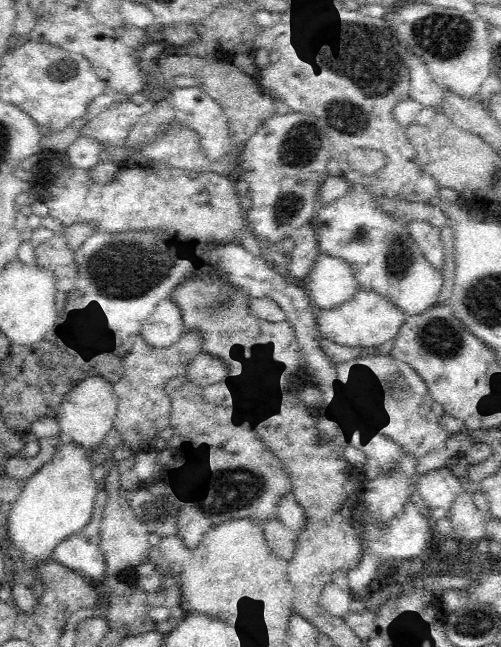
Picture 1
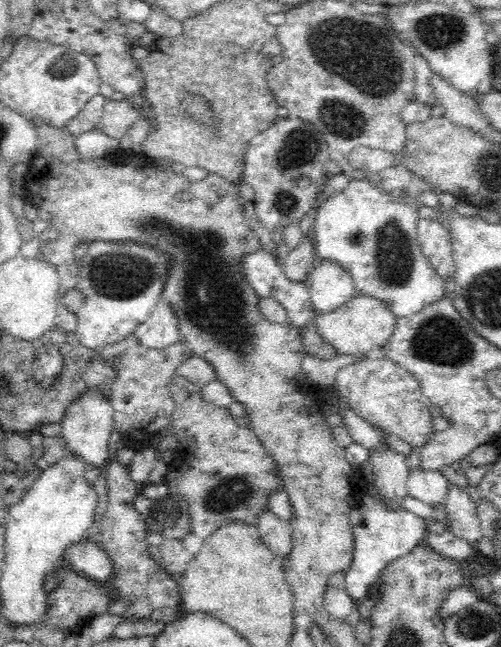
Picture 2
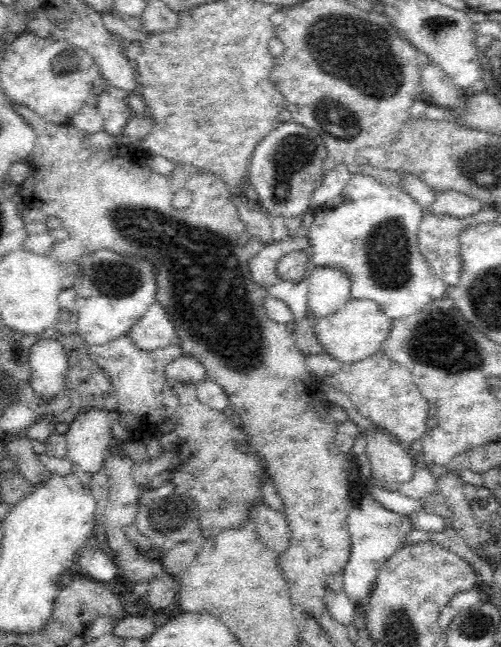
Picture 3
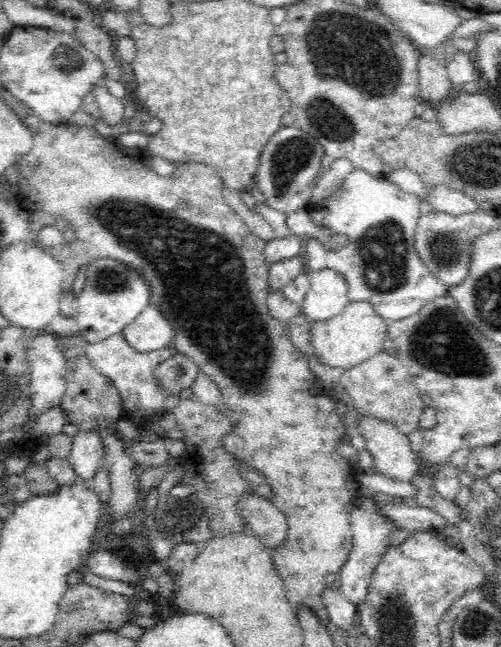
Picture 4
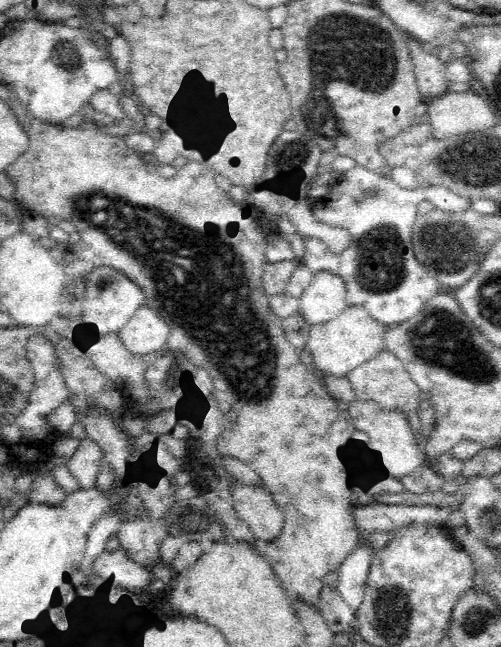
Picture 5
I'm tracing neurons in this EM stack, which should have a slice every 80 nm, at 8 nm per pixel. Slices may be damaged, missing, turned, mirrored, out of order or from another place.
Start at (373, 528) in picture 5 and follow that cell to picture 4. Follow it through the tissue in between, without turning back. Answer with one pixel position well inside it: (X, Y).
(408, 517)

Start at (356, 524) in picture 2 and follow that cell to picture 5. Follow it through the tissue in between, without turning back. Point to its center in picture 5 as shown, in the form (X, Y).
(354, 573)

